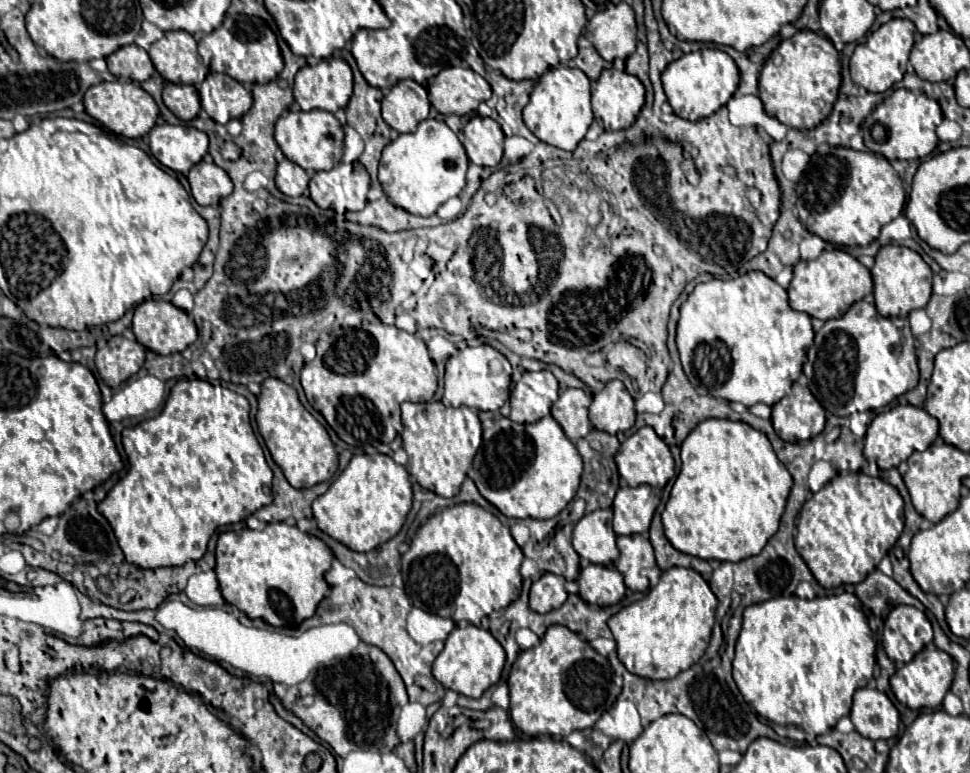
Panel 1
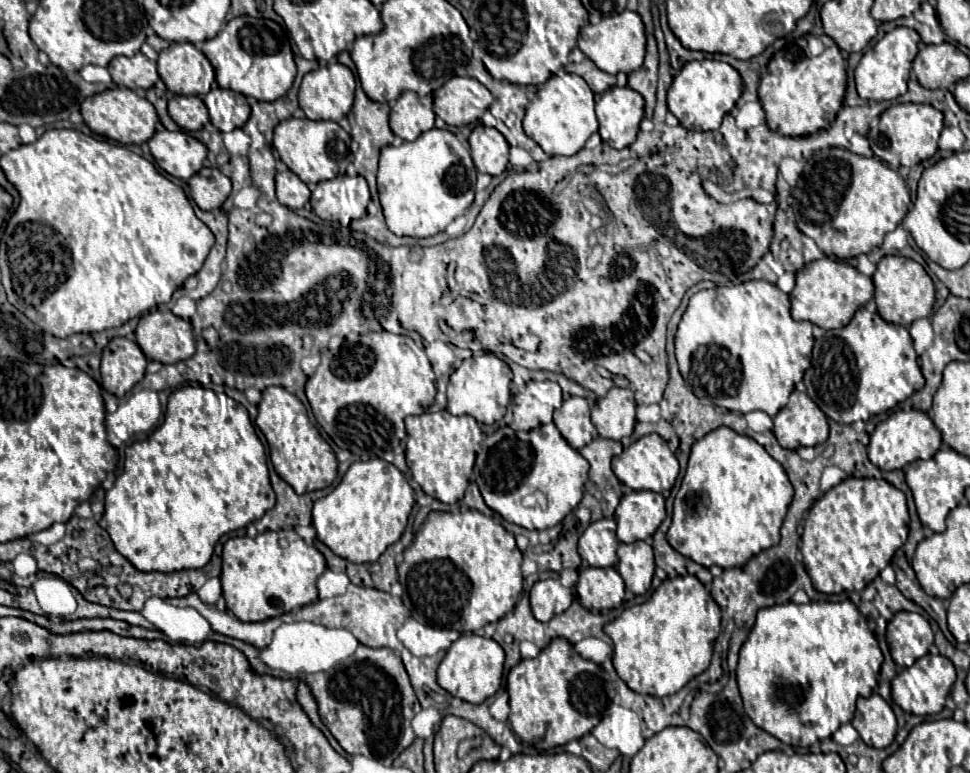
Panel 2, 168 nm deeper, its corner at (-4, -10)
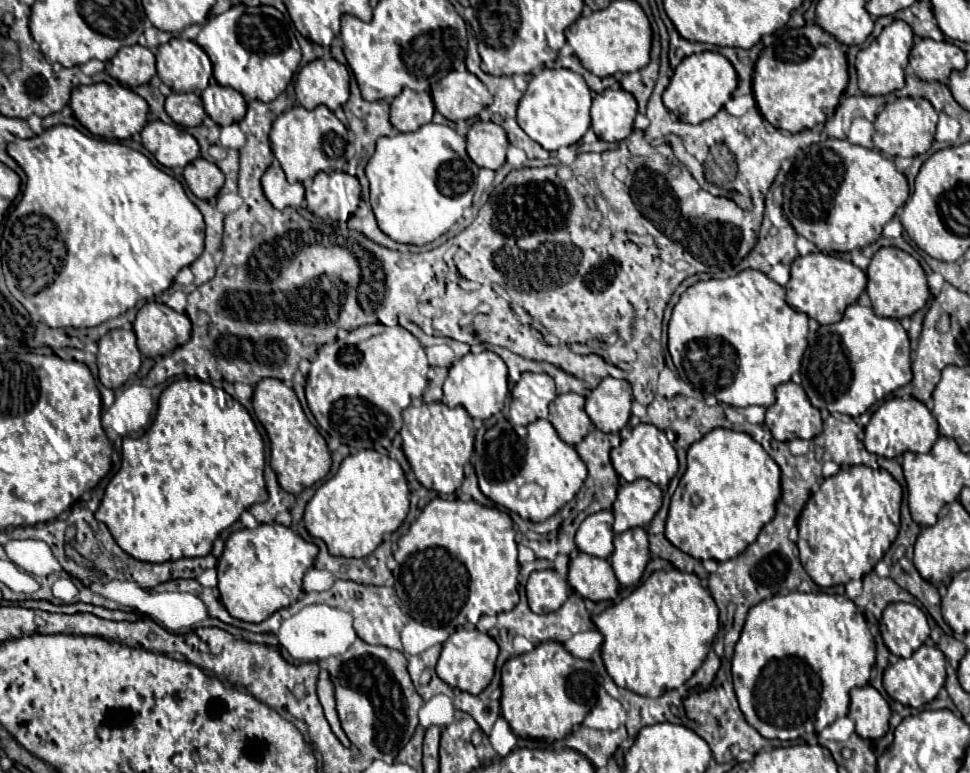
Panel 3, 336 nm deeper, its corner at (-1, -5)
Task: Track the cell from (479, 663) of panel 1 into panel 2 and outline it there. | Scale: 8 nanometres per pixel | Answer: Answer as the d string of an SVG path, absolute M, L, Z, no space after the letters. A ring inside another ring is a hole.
M461 635L447 649L447 655L443 657L437 669L437 683L453 697L459 697L469 703L483 703L487 697L495 695L501 685L503 661L505 661L505 651L493 639L479 635Z

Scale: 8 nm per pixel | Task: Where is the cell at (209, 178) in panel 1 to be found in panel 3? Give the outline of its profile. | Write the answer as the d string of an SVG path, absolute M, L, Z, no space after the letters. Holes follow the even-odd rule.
M196 158L196 162L190 162L184 168L184 180L196 198L212 200L224 184L224 174L214 162Z

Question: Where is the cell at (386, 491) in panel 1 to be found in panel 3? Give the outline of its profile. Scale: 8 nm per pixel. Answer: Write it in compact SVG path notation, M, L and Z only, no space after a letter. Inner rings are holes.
M360 450L358 454L344 458L338 474L316 490L316 494L312 496L312 500L304 510L304 524L310 536L326 542L330 554L346 558L364 558L378 548L384 534L394 532L404 522L408 514L408 494L410 494L408 482L396 460L376 450Z

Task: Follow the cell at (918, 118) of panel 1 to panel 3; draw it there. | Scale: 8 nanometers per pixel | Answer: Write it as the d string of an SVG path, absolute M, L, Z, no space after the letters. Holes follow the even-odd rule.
M898 98L896 102L886 104L884 110L874 120L874 130L876 130L872 136L874 148L880 150L888 158L894 158L894 156L914 158L918 154L924 154L932 146L936 122L938 122L938 114L928 100L924 100L924 98L920 98L920 100Z

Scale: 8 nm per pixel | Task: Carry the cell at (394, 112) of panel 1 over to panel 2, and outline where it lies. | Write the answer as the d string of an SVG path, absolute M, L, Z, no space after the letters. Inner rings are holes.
M405 91L397 99L389 117L391 131L405 141L415 141L421 133L433 129L433 121L433 99L419 97L413 91Z

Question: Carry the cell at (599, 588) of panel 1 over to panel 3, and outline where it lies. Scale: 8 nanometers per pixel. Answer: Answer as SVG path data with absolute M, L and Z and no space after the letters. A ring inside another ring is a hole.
M580 552L568 570L568 584L592 602L614 600L618 596L618 580L608 560Z

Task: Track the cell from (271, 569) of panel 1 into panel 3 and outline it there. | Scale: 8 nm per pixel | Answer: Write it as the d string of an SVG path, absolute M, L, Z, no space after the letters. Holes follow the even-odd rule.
M274 522L274 524L260 524L254 530L248 530L248 528L238 530L228 536L222 558L218 560L216 570L218 570L220 600L232 618L238 618L242 622L262 622L276 610L288 608L290 604L294 604L304 594L302 578L314 566L316 556L318 556L318 546L312 542L306 542L300 534L296 534L288 526Z

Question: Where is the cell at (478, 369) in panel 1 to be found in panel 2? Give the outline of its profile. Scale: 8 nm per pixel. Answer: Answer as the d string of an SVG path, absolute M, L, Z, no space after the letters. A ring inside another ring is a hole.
M481 355L465 359L453 373L447 387L446 410L451 415L471 415L479 423L491 425L503 419L505 407L511 399L511 369L495 355Z

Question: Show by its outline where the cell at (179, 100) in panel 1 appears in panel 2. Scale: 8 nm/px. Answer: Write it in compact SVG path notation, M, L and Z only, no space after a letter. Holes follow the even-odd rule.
M173 95L169 99L169 115L185 131L197 131L209 123L207 107L195 95Z

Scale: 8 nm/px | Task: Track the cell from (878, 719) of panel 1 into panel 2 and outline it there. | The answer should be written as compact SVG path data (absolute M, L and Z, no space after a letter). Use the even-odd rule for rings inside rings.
M877 693L857 699L857 711L851 725L869 747L879 749L889 747L897 731L897 719L891 705Z

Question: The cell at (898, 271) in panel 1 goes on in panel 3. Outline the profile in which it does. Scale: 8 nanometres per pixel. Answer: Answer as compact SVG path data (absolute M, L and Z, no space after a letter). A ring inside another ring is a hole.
M880 248L868 270L868 296L872 300L872 308L878 316L888 316L888 318L896 318L902 320L906 316L912 316L914 312L922 310L928 302L930 290L928 290L928 282L926 282L926 274L920 266L920 262L916 258L912 258L908 252L898 250L898 248Z

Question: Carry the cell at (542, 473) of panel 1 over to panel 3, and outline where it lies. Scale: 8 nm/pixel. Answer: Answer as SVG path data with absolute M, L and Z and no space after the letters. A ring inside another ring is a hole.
M500 420L496 426L486 430L484 444L486 444L484 458L480 458L480 456L474 458L474 470L476 470L482 494L486 498L490 498L494 504L520 514L524 520L542 522L542 520L554 516L566 502L570 502L576 496L576 492L580 490L580 486L586 478L586 466L584 466L582 458L570 444L560 440L560 436L556 434L554 426L548 420L536 420L536 422L528 424L526 428L514 426L508 420Z

